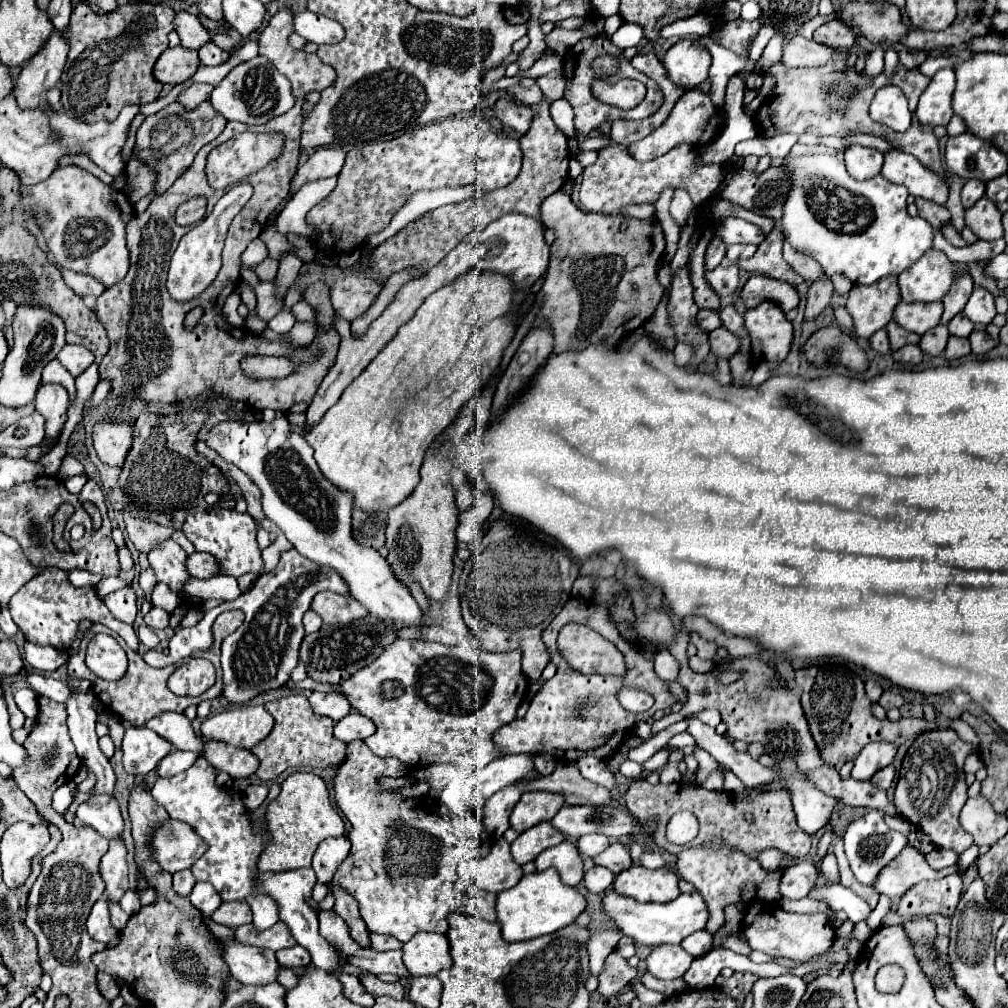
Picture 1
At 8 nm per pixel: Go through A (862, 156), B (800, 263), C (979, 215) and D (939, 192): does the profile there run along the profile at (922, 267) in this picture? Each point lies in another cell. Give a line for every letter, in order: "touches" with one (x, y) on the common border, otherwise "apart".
A: apart
B: apart
C: apart
D: apart

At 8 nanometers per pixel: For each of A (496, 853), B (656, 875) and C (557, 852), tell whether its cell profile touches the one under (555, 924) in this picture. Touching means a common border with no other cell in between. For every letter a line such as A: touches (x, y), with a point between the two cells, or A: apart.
A: touches (511, 886)
B: apart
C: touches (558, 876)

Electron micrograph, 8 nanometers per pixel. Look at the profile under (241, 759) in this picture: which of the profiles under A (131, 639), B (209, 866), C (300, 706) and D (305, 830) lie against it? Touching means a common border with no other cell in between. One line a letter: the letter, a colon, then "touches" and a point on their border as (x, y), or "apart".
A: apart
B: touches (208, 762)
C: touches (256, 758)
D: apart

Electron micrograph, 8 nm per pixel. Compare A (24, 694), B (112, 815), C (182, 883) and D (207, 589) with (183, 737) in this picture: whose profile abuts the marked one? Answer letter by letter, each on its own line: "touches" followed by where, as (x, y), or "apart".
A: apart
B: apart
C: apart
D: apart

